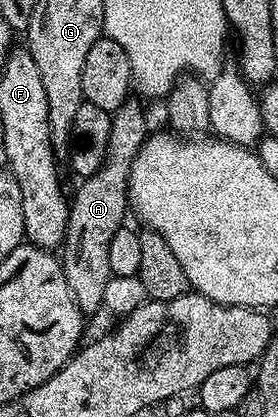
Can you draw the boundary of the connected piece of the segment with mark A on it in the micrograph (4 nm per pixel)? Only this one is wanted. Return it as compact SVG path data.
M131 96L121 104L121 108L113 111L109 128L109 148L105 152L101 168L97 168L91 178L82 179L78 183L80 186L76 188L75 195L72 193L69 198L67 236L61 247L61 261L69 292L87 316L103 310L105 284L109 284L113 276L109 268L109 240L113 240L118 230L124 229L123 217L128 217L129 214L129 172L133 160L139 155L139 150L149 137L142 104L144 105L138 97Z

